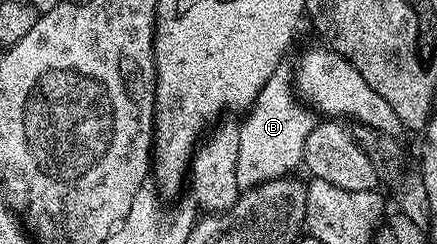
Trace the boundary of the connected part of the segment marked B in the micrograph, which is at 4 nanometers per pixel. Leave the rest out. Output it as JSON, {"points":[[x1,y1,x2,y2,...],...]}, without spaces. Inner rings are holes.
{"points":[[285,60,274,68,274,76,266,80,266,88,262,88,256,103,247,111,245,118,248,119,240,126,238,160,243,177,252,188,291,175,295,171,292,169,304,161,306,136,312,130,314,118,298,101,294,89,294,66,290,62]]}

